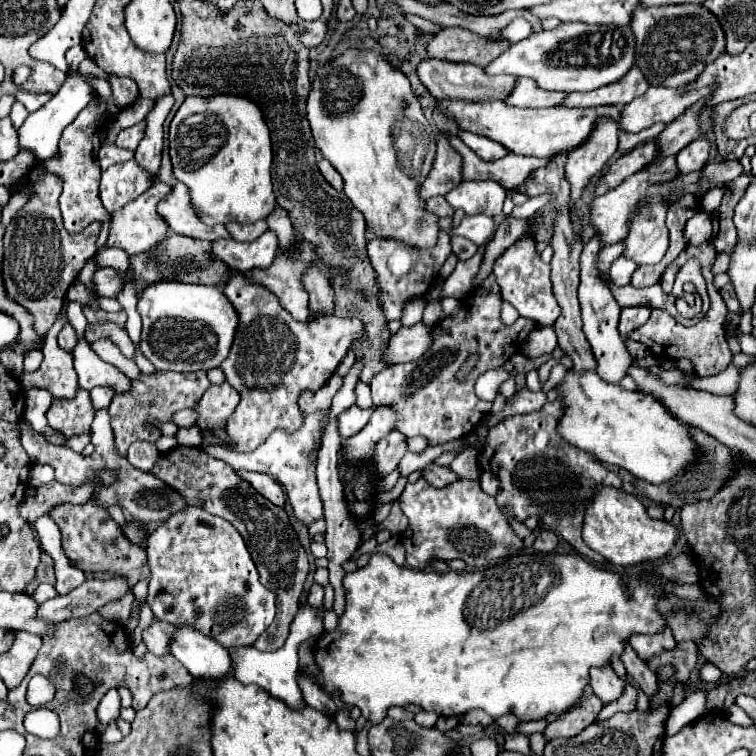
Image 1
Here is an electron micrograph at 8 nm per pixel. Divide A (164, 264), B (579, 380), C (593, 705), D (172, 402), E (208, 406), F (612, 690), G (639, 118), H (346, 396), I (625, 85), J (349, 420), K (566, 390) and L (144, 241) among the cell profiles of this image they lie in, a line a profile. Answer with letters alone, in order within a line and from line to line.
A
B K
C
D
E
F
G
H
I
J
L

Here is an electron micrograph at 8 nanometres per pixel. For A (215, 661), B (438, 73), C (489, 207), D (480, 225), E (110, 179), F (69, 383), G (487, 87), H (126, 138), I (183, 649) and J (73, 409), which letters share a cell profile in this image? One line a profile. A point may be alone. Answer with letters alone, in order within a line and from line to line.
A I
B G
C
D
E
F
H
J

